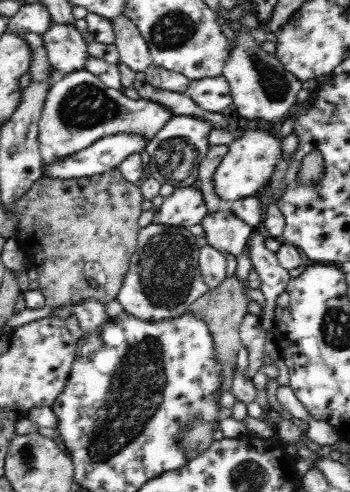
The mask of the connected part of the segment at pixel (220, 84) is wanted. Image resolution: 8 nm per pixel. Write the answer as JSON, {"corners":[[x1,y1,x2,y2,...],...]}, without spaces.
{"corners":[[223,75,190,80,185,94,199,107,213,113,224,113,232,104,230,85]]}

